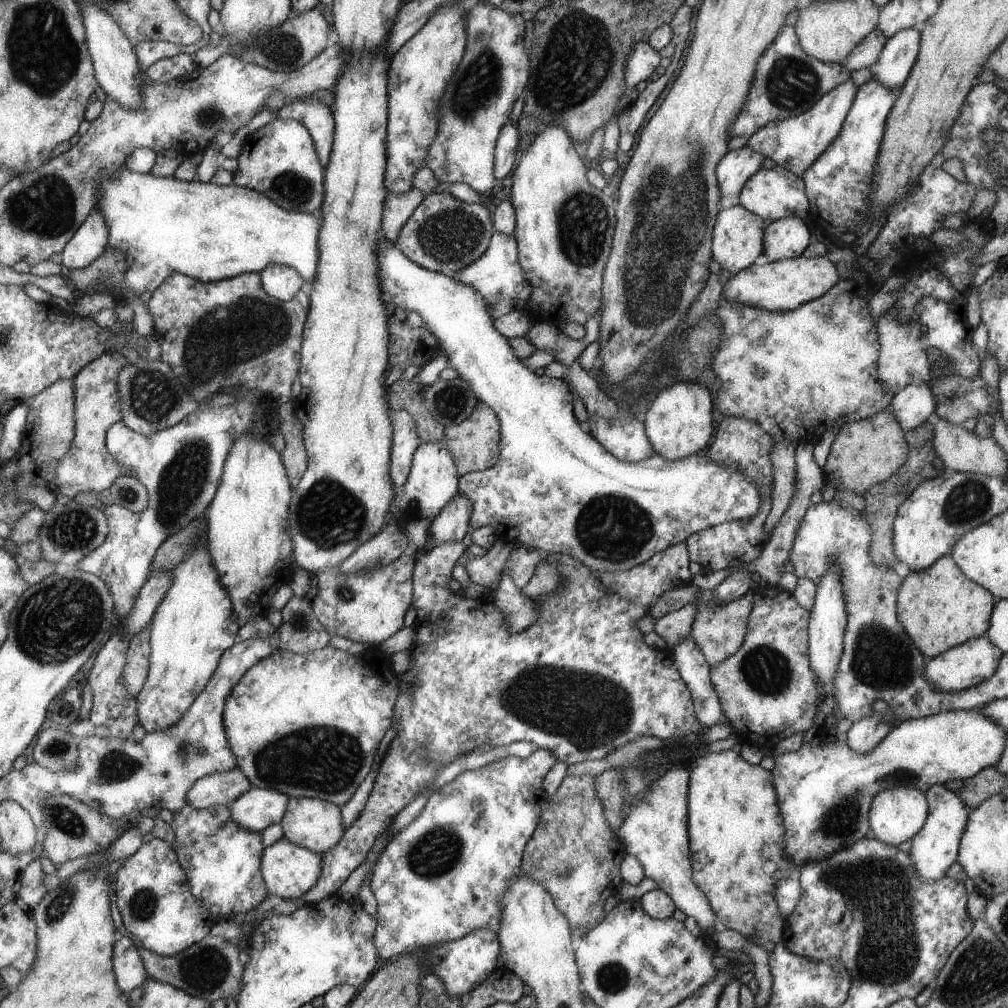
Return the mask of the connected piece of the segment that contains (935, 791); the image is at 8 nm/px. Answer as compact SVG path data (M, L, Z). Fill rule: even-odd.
M944 783L935 785L926 792L929 802L929 819L925 827L913 837L910 848L910 866L924 882L936 882L947 877L950 867L957 862L960 840L966 830L970 809L964 806L960 796L948 790Z

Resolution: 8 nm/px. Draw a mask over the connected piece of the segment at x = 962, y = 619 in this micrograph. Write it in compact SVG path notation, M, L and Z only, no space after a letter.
M942 556L926 570L912 572L902 580L897 593L897 615L914 646L927 658L942 655L972 638L982 637L998 600L988 590L970 581L951 556Z

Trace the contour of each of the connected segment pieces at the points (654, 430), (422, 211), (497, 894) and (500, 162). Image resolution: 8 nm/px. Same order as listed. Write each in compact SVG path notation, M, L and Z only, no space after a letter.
M678 382L666 390L660 390L642 416L645 433L648 434L650 444L653 444L655 454L660 454L666 460L679 460L704 450L712 440L712 410L714 400L704 384Z
M450 191L426 195L410 218L398 234L397 246L415 264L448 277L454 277L456 272L481 259L496 232L493 214L488 208L480 203L466 204L456 199Z
M536 748L535 752L526 759L508 756L508 758L496 760L492 764L486 764L486 766L481 768L464 770L462 774L458 774L449 784L435 790L428 798L424 808L422 808L422 812L408 826L402 826L394 834L393 839L388 842L376 861L372 878L370 878L370 890L372 890L377 903L377 931L374 936L374 945L377 946L376 952L380 954L382 959L393 960L402 954L410 952L410 950L418 951L442 942L459 940L478 928L490 928L490 930L498 933L501 916L500 900L506 894L510 880L521 873L521 863L524 859L526 844L533 839L534 832L538 829L538 824L541 821L540 804L545 802L547 798L542 782L544 782L544 776L552 770L552 766L556 762L559 762L559 760L550 750Z
M518 113L515 118L512 118L510 124L506 124L505 127L502 128L500 139L497 141L497 153L494 156L494 176L497 176L498 179L511 176L514 166L517 164L521 141L520 132L518 132L515 123L517 118Z

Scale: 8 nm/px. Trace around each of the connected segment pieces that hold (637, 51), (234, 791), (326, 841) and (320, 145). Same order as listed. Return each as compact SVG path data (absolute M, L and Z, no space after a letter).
M638 42L626 60L626 86L636 87L640 82L650 81L658 71L660 54L648 42Z
M238 768L204 776L190 788L186 802L202 810L210 806L229 806L251 790L250 783L249 778Z
M290 798L286 815L282 818L280 825L284 830L286 840L322 855L329 852L330 848L334 848L342 840L346 830L340 807L326 802L326 800L310 798Z
M318 98L314 100L296 99L278 110L277 116L281 119L294 119L301 122L313 136L314 148L317 148L318 160L322 168L326 168L332 158L333 136L335 134L335 123L333 121L333 110L328 108Z

